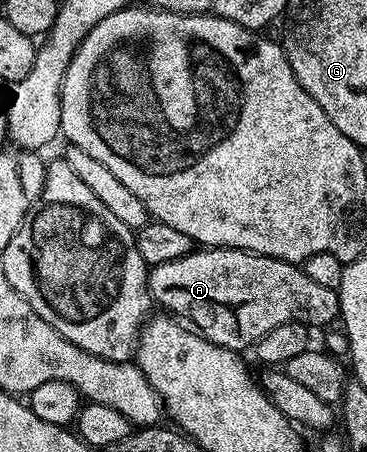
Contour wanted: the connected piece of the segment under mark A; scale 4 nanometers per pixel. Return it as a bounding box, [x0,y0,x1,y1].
[147,247,343,351]

